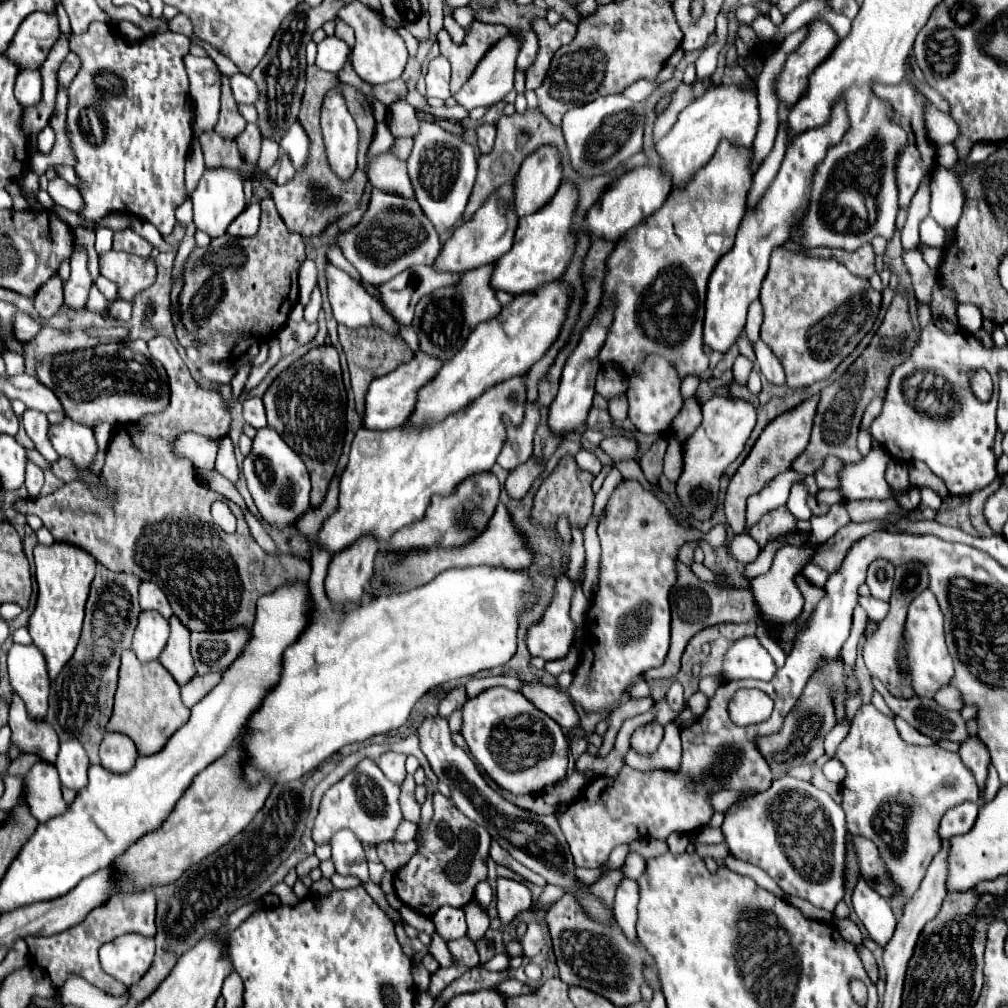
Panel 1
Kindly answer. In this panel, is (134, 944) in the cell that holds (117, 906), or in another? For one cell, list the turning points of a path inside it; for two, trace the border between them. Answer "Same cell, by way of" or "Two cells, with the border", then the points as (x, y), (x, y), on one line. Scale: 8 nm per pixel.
Two cells, with the border (129, 988), (125, 983), (118, 981), (101, 968), (99, 950), (105, 944), (115, 942), (122, 935), (130, 933), (154, 938)

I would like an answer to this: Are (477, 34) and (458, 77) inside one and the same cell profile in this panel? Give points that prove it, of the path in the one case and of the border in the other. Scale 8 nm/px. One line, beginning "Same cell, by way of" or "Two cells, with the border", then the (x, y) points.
Same cell, by way of (473, 43), (466, 52)

